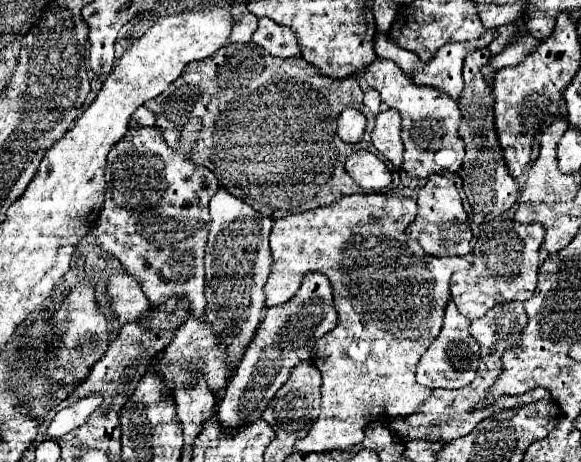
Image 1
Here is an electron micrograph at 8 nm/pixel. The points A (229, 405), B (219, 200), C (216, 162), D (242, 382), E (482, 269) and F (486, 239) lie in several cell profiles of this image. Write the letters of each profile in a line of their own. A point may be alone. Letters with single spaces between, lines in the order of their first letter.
A D
B
C
E F

